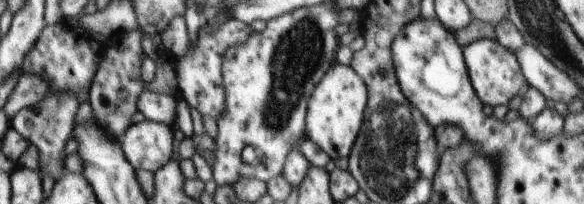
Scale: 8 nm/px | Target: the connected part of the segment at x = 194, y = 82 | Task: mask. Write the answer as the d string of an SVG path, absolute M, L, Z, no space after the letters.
M236 18L224 22L217 32L212 32L208 25L204 25L202 23L202 27L200 27L199 30L196 49L194 49L194 51L190 51L188 47L188 54L185 57L178 59L178 63L176 63L177 84L180 91L179 94L182 95L182 98L188 103L190 108L194 107L194 109L197 109L202 116L210 115L216 120L222 112L225 113L225 87L223 86L223 73L221 70L223 55L230 46L238 47L238 45L243 44L252 33L253 30L247 23L237 20Z

